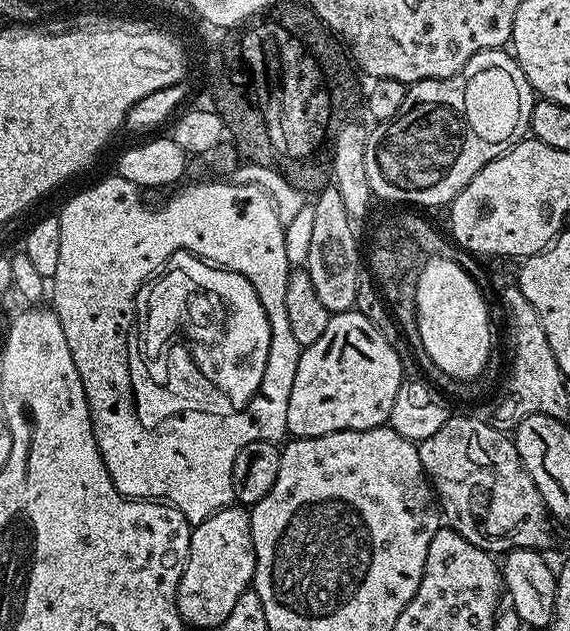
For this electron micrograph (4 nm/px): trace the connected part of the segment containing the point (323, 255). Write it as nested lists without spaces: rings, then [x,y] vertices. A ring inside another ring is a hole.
[[[331,185],[317,191],[313,199],[315,211],[313,213],[312,240],[309,241],[308,258],[304,269],[308,276],[312,276],[312,284],[316,288],[316,293],[320,295],[320,300],[324,303],[324,308],[328,308],[331,314],[339,314],[345,310],[355,309],[357,280],[364,270],[364,258],[358,255],[358,238],[354,235],[355,223],[344,212],[344,200],[340,200],[340,192]]]

